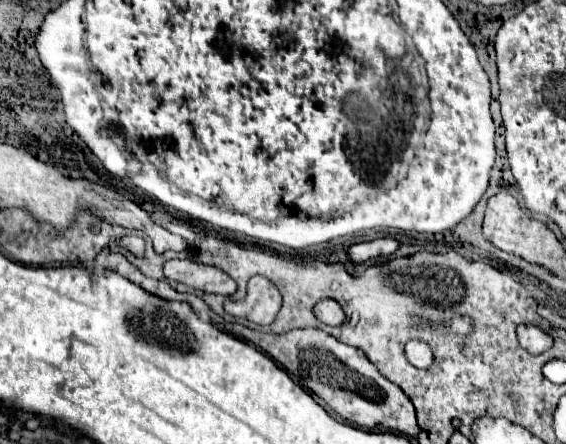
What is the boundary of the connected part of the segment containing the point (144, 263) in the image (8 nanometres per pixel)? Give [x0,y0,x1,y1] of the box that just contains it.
[137,239,187,279]

